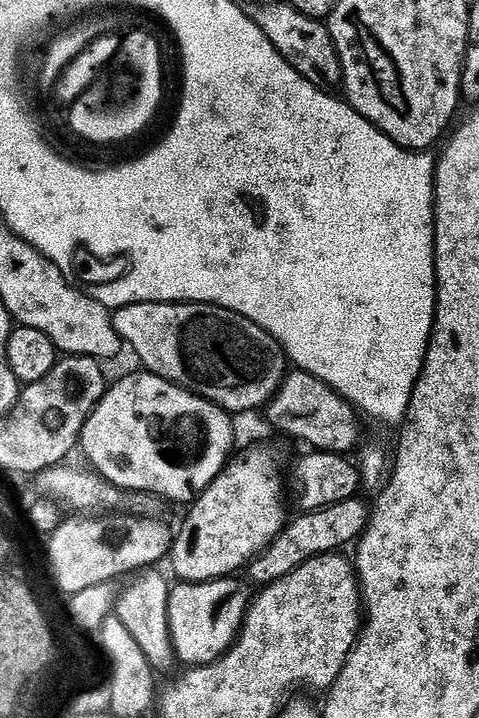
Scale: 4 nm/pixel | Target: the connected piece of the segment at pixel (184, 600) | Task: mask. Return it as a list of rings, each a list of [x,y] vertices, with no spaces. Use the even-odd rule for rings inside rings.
[[[225,578],[222,580],[207,580],[201,584],[176,582],[171,585],[168,593],[168,629],[180,630],[180,649],[175,652],[184,666],[199,666],[213,664],[217,658],[223,656],[236,642],[240,629],[244,627],[244,616],[248,613],[250,603],[249,585],[240,578]]]

